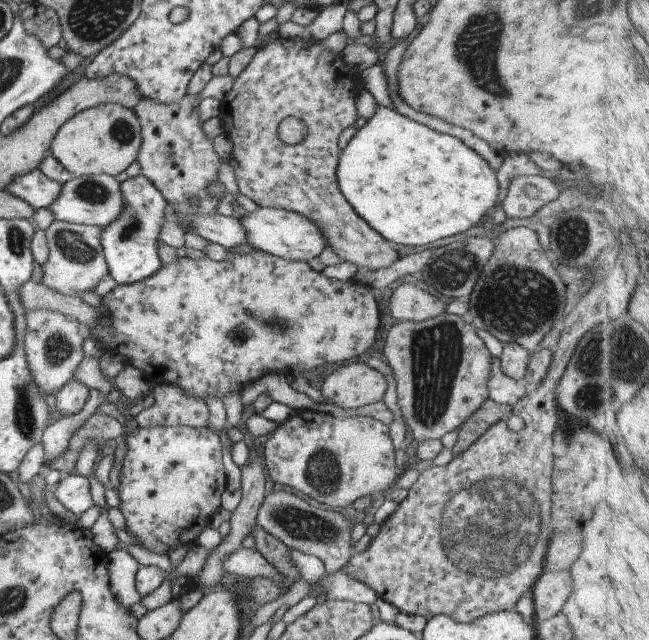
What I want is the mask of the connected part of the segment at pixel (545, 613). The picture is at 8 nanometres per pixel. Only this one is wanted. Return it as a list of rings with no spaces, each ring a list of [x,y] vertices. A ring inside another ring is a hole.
[[[567,572],[541,573],[531,586],[534,612],[531,622],[547,620],[561,611],[569,590],[571,580]]]

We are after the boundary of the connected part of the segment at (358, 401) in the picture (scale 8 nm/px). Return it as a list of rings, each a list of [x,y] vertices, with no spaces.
[[[361,362],[336,366],[321,383],[319,392],[327,404],[359,408],[381,400],[386,387],[382,374]]]

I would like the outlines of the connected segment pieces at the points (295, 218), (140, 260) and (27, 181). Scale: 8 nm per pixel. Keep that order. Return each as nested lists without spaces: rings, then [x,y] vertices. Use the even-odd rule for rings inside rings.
[[[259,207],[252,212],[247,211],[238,223],[245,231],[245,243],[250,244],[254,249],[272,254],[273,256],[288,261],[309,262],[325,248],[326,241],[313,223],[304,216],[291,211],[273,207]]]
[[[138,174],[120,182],[124,212],[106,225],[100,234],[107,274],[118,285],[133,284],[151,276],[162,262],[157,257],[157,244],[166,200],[160,190],[146,177]]]
[[[35,168],[17,177],[3,191],[9,191],[29,203],[34,209],[38,209],[50,207],[59,196],[61,187],[61,184],[47,178],[39,168]]]

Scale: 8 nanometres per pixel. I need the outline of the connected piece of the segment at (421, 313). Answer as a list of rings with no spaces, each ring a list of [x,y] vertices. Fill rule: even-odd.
[[[410,283],[401,284],[389,298],[390,315],[395,322],[418,323],[445,312],[445,306],[435,294]]]

